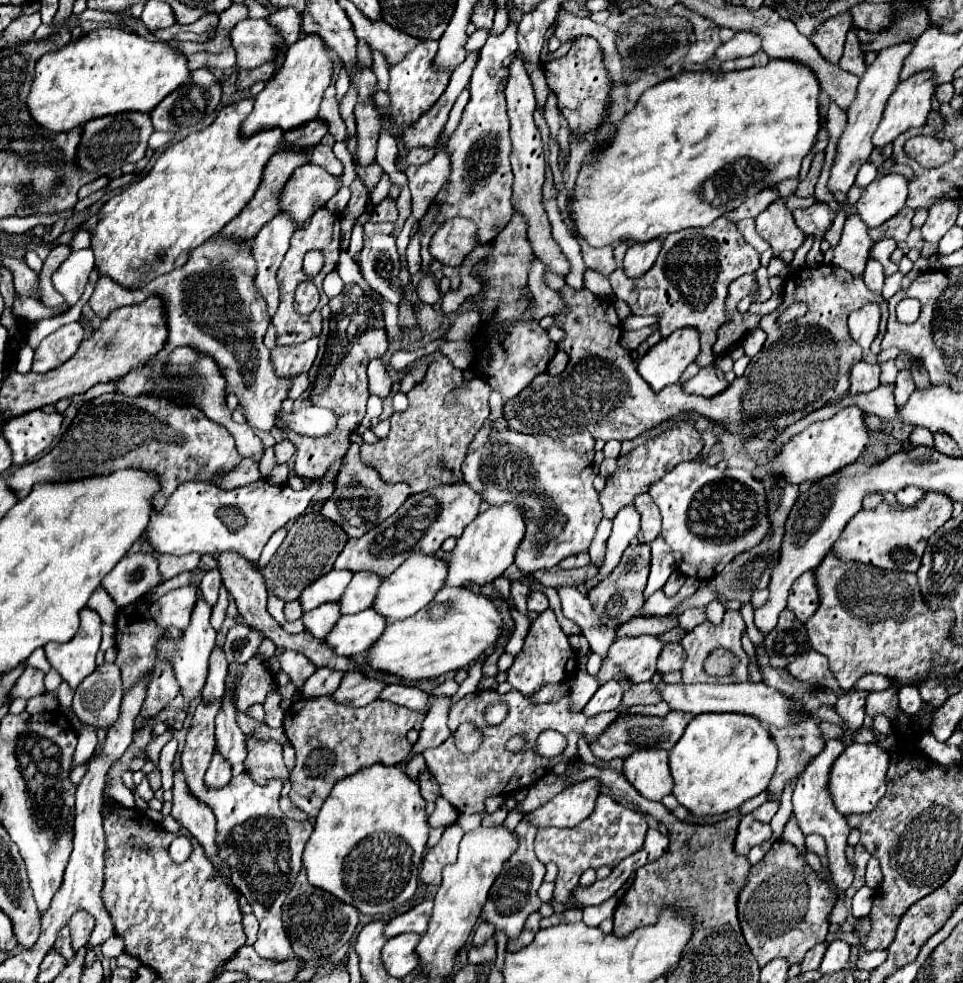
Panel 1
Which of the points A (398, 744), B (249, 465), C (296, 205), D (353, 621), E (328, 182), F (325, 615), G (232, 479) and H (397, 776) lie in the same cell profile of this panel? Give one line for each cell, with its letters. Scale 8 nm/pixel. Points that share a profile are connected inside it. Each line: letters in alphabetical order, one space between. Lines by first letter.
A
B G
C E
D
F
H

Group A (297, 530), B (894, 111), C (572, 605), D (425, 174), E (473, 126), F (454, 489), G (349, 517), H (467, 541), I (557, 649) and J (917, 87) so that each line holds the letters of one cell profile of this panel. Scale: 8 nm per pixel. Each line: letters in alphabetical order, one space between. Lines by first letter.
A
B J
C
D
E
F
G
H
I

